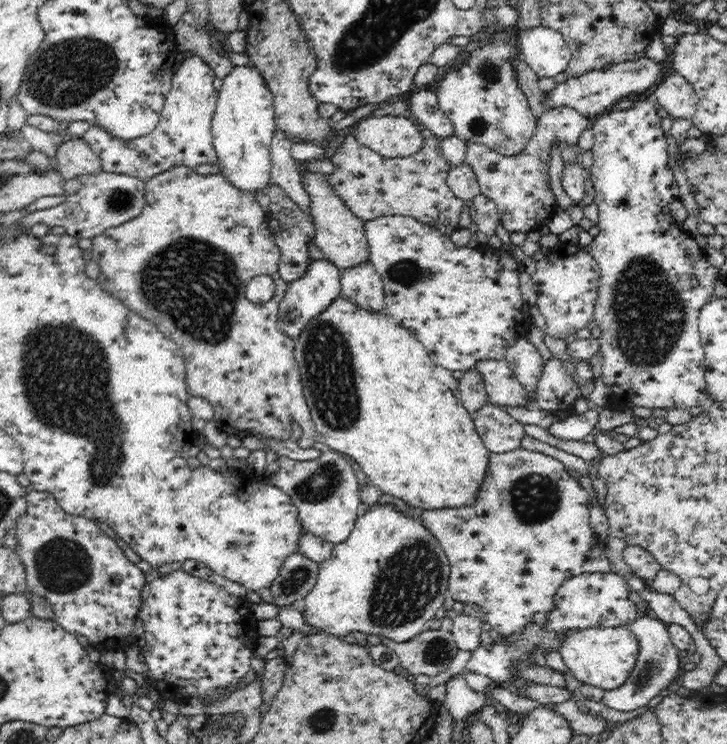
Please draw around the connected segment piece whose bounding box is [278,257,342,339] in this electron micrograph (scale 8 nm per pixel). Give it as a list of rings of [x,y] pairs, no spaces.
[[[310,259],[308,270],[302,278],[288,283],[283,299],[280,301],[278,310],[279,325],[281,329],[293,339],[296,339],[302,328],[310,322],[310,318],[319,316],[328,308],[328,304],[341,296],[341,272],[337,264],[330,262],[330,259]]]

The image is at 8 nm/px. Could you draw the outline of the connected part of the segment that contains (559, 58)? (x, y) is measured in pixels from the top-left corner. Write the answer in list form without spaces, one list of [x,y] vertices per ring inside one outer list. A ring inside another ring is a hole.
[[[542,24],[519,33],[522,57],[539,78],[553,78],[566,72],[571,51],[563,34]]]

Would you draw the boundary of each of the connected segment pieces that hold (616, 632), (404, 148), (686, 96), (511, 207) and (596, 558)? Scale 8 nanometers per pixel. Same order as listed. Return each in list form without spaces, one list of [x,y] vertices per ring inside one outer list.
[[[590,627],[574,631],[562,641],[559,654],[567,664],[571,674],[583,683],[614,690],[628,680],[638,662],[640,643],[638,637],[626,627],[598,628]]]
[[[366,117],[355,125],[356,141],[388,159],[410,156],[418,152],[425,142],[420,134],[422,127],[413,118]]]
[[[669,71],[651,97],[673,119],[693,120],[696,116],[697,95],[693,86],[674,71]]]
[[[563,105],[549,108],[548,112],[537,120],[532,138],[518,154],[504,156],[485,144],[467,141],[465,162],[477,176],[481,194],[496,203],[499,222],[508,232],[526,232],[539,228],[544,225],[548,216],[552,216],[560,208],[555,194],[551,187],[548,187],[549,182],[552,182],[548,174],[552,142],[560,142],[560,148],[566,144],[576,144],[580,134],[590,128],[590,123],[590,118],[584,117],[572,107]]]
[[[517,448],[510,452],[490,453],[488,468],[484,474],[484,480],[480,482],[480,490],[476,492],[476,498],[472,504],[464,507],[442,508],[422,510],[418,512],[420,521],[432,532],[432,535],[440,541],[444,553],[451,562],[451,574],[449,580],[449,596],[458,602],[466,604],[478,604],[486,614],[486,622],[489,622],[494,630],[503,636],[511,636],[524,628],[528,622],[533,622],[536,612],[548,612],[554,608],[554,594],[560,586],[572,577],[576,577],[586,572],[606,573],[610,571],[610,563],[607,560],[603,545],[598,544],[598,538],[592,531],[589,513],[589,496],[579,480],[570,475],[570,469],[560,460],[546,455],[542,452],[534,452],[526,449]]]

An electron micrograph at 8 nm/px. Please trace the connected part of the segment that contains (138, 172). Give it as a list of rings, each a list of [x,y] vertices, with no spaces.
[[[194,56],[184,60],[173,75],[172,88],[156,128],[145,137],[124,142],[100,126],[90,126],[83,140],[98,153],[102,170],[110,174],[134,176],[146,182],[178,166],[195,169],[201,164],[214,165],[217,159],[212,140],[211,120],[218,100],[218,91],[214,89],[214,77],[214,70],[204,59]]]

